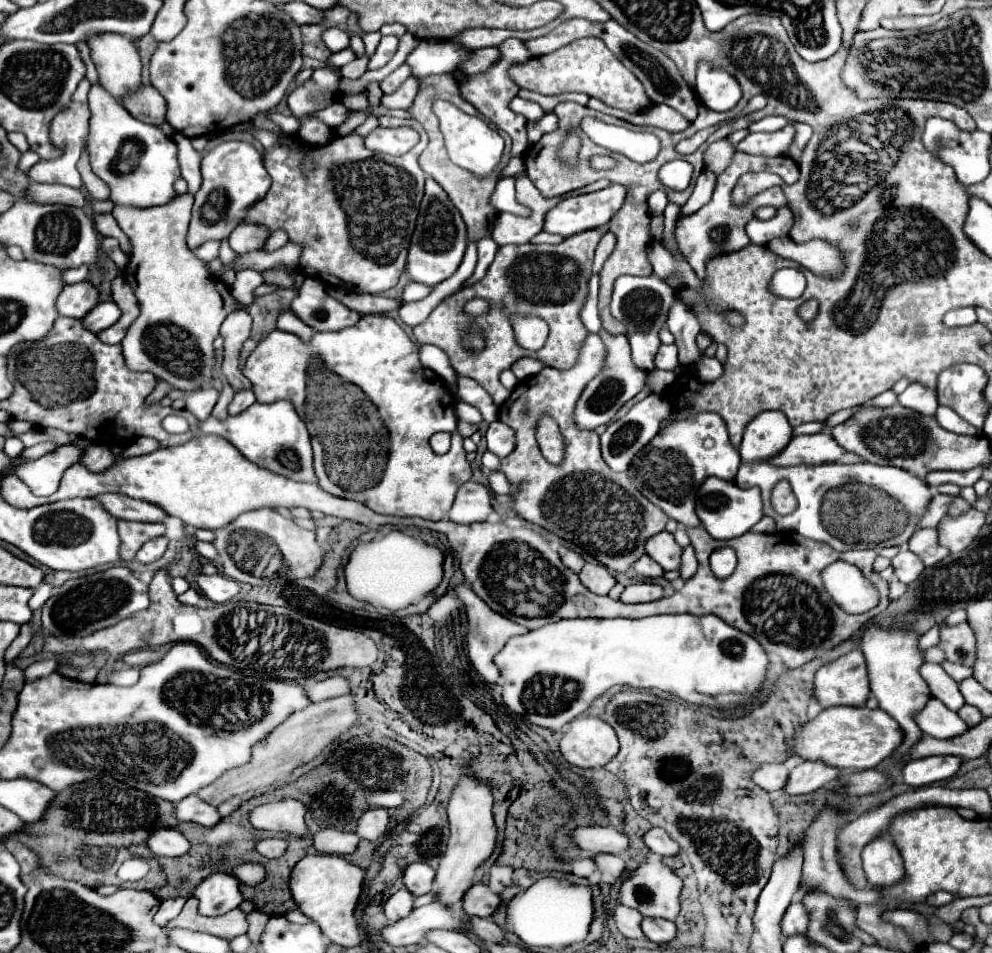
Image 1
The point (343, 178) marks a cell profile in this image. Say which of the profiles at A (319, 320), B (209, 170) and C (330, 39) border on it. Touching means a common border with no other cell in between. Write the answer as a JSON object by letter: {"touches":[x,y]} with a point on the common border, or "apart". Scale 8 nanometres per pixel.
{"A":{"touches":[318,280]},"B":{"touches":[268,174]},"C":"apart"}

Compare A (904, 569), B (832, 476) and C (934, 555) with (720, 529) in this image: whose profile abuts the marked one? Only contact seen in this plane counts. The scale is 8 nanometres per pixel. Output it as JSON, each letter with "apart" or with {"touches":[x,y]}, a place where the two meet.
{"A":"apart","B":{"touches":[749,488]},"C":"apart"}

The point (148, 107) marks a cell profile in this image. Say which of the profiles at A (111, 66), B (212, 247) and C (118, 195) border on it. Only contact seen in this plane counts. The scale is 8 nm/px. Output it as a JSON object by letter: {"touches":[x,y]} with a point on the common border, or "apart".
{"A":{"touches":[131,92]},"B":"apart","C":{"touches":[136,117]}}

